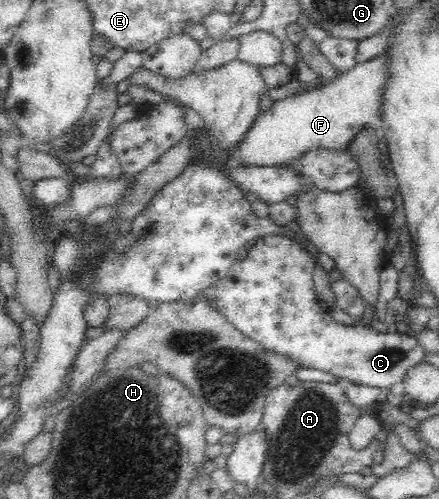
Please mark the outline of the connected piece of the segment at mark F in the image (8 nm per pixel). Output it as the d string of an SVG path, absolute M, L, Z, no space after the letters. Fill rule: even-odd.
M380 54L368 61L356 62L352 69L338 73L320 89L308 89L275 101L270 109L256 116L231 158L238 159L243 167L280 166L292 164L312 149L347 149L348 143L368 126L372 117L380 118L386 79L386 56Z

